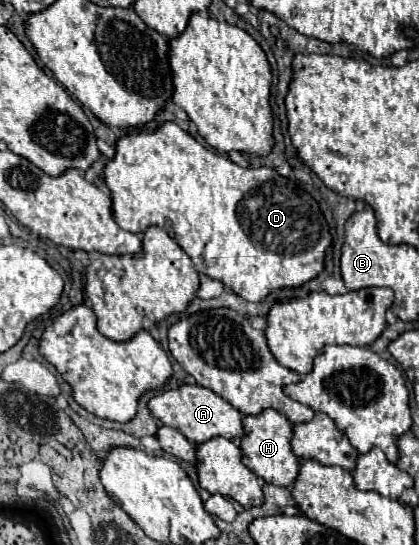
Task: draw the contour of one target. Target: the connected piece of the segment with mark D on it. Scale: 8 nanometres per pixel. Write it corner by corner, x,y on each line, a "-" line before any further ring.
162,123
156,131
138,131
134,135
126,135
122,139
116,141
116,153
114,157
104,165
104,183
106,187
110,189
110,195
112,195
112,215
114,215
114,221
122,227
122,229
128,229
132,233
140,233
144,231
148,225
158,225
162,227
184,251
186,255
192,259
194,267
198,273
204,273
212,279
218,279
222,281
228,289
232,289
236,295
240,295
242,299
246,301
252,301
252,303
260,303
270,291
274,289
282,289
282,287
298,287
310,279
314,279
322,267
324,267
324,251
326,247
332,243
332,237
330,237
330,231
328,231
328,225
322,217
322,211
318,207
318,203
304,191
300,189
294,181
278,175
274,169
270,167
240,167
236,163
232,163
226,155
218,155
216,151
212,149
206,149
204,145
200,145
192,135
188,135
186,131
182,131
176,123

